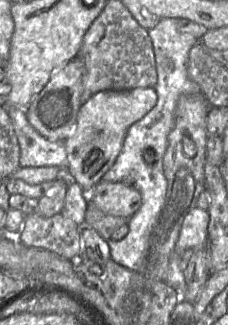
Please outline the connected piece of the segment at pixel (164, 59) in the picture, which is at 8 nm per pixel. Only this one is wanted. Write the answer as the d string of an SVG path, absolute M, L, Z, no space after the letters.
M175 18L162 19L154 28L148 30L148 32L152 41L156 62L157 82L154 88L157 93L157 102L144 117L129 127L116 161L101 179L102 182L121 182L124 177L132 177L135 182L135 189L139 191L142 197L140 208L128 219L129 230L127 235L120 241L107 240L112 260L131 271L138 271L142 267L142 263L148 252L152 228L164 204L167 180L163 171L163 157L168 146L168 135L175 125L175 113L178 101L183 95L201 92L199 85L190 79L188 75L189 52L199 40L191 34L180 32L178 29L178 19Z

